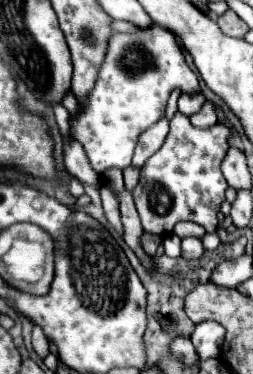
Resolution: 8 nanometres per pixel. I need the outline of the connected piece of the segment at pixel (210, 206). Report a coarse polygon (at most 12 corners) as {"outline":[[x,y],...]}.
{"outline":[[176,112],[132,190],[144,232],[214,232],[228,128]]}

